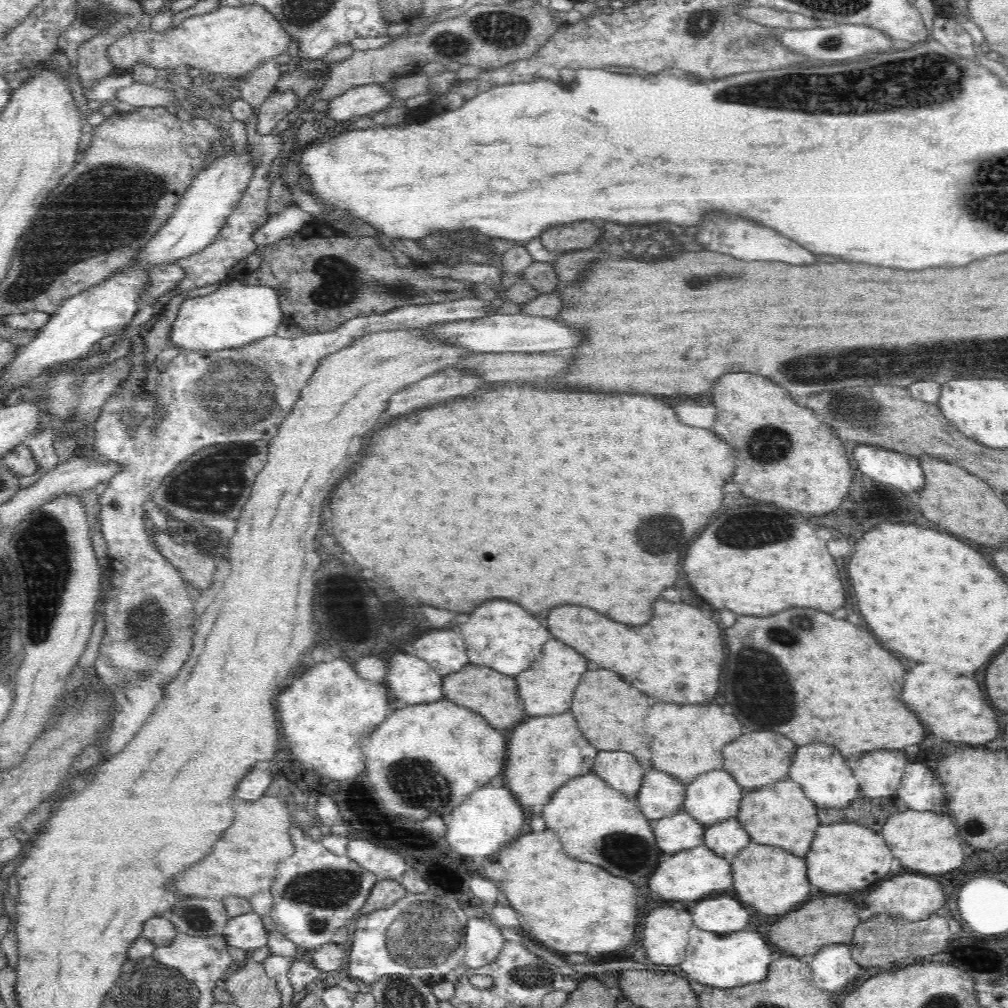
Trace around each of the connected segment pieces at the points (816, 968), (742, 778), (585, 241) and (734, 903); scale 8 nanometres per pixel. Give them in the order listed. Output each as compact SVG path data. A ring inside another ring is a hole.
M830 944L824 946L810 962L812 980L820 990L838 990L858 976L859 964L856 964L850 946Z
M752 732L750 736L742 736L724 748L724 770L728 770L742 788L760 788L788 776L788 766L796 748L798 746L784 736L776 736L776 732Z
M582 220L576 224L545 228L539 234L539 238L546 250L561 255L570 250L594 247L601 232L600 224L592 224L590 220Z
M735 896L710 897L692 906L693 924L708 932L736 932L744 930L750 920L750 912Z

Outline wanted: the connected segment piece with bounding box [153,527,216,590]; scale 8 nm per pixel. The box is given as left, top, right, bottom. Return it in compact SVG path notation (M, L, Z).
M154 529L153 544L176 568L184 574L184 578L196 588L206 590L210 588L216 572L214 559L202 552L194 553L186 546L172 542L172 538L164 532Z

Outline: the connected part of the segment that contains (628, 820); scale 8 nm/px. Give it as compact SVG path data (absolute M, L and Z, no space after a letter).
M590 772L568 780L562 788L557 788L552 800L544 806L544 820L550 830L554 830L564 846L564 852L596 864L614 876L638 882L640 878L650 878L656 870L656 864L660 860L660 848L656 848L656 837L648 823L648 819L642 814L634 799L627 797L623 792L614 790L605 780L602 780L596 773Z

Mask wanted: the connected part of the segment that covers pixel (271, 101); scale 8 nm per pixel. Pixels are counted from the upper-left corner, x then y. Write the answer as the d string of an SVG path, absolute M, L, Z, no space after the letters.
M273 89L270 96L264 100L264 104L256 112L256 132L262 135L270 135L280 120L284 120L292 110L299 109L299 101L292 90L277 92Z

